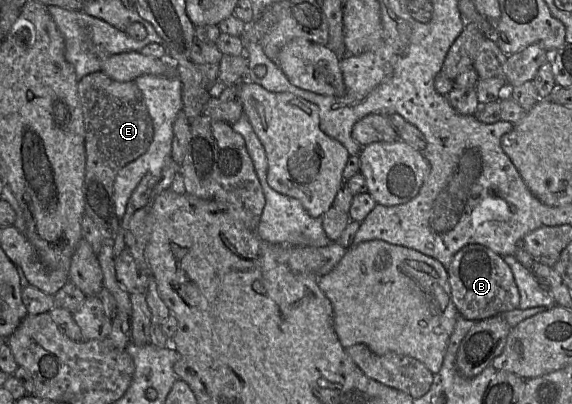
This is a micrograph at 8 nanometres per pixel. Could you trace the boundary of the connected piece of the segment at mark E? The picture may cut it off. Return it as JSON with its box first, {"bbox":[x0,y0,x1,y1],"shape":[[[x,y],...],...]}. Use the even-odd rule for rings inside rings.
{"bbox":[77,71,154,239],"shape":[[[97,71],[79,79],[77,89],[85,126],[85,214],[93,219],[105,238],[114,239],[121,225],[121,218],[115,212],[113,200],[116,175],[125,165],[148,150],[154,135],[153,123],[143,95],[135,81],[119,82],[110,78],[103,71]]]}

